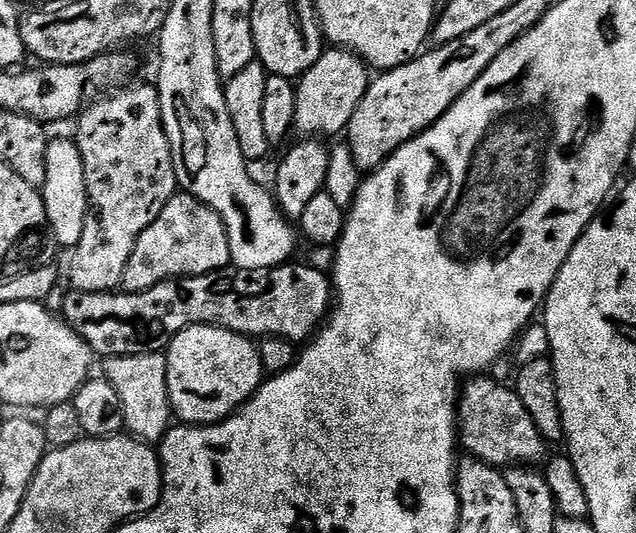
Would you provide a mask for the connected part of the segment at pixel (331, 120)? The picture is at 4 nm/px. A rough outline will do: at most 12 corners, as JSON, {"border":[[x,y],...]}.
{"border":[[329,47],[296,84],[304,138],[345,131],[370,68]]}

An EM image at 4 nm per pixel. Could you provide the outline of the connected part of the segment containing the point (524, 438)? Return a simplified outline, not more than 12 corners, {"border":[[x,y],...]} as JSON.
{"border":[[477,374],[458,396],[458,440],[501,470],[545,463],[515,387]]}

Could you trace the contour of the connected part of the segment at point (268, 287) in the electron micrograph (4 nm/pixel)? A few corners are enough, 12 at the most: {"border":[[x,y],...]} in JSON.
{"border":[[307,262],[229,266],[144,292],[70,290],[100,358],[212,324],[307,341],[334,284]]}

